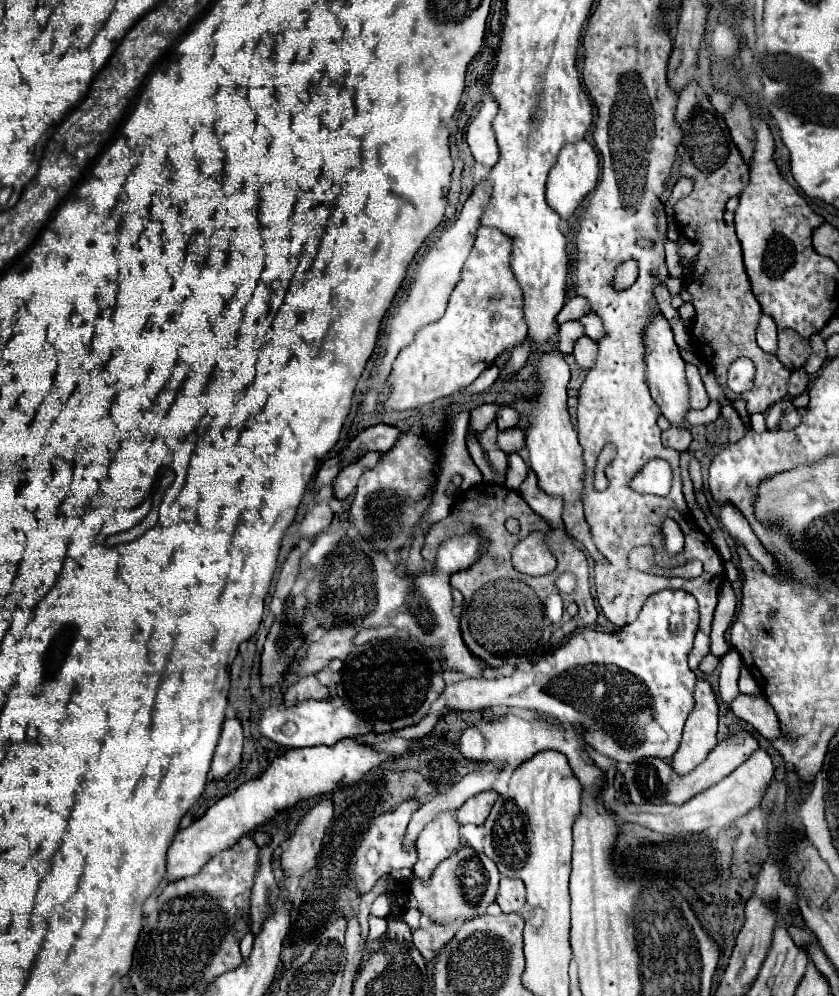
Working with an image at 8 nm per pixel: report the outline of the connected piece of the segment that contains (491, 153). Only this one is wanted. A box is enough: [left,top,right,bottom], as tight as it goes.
[467,96,499,168]

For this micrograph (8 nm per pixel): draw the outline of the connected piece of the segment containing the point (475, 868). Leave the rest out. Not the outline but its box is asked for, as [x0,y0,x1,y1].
[411,846,499,922]

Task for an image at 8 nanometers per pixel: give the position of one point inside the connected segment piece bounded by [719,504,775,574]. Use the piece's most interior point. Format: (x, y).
(731, 518)

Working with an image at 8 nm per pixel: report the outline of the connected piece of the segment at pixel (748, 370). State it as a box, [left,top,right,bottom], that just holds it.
[727,360,756,394]

